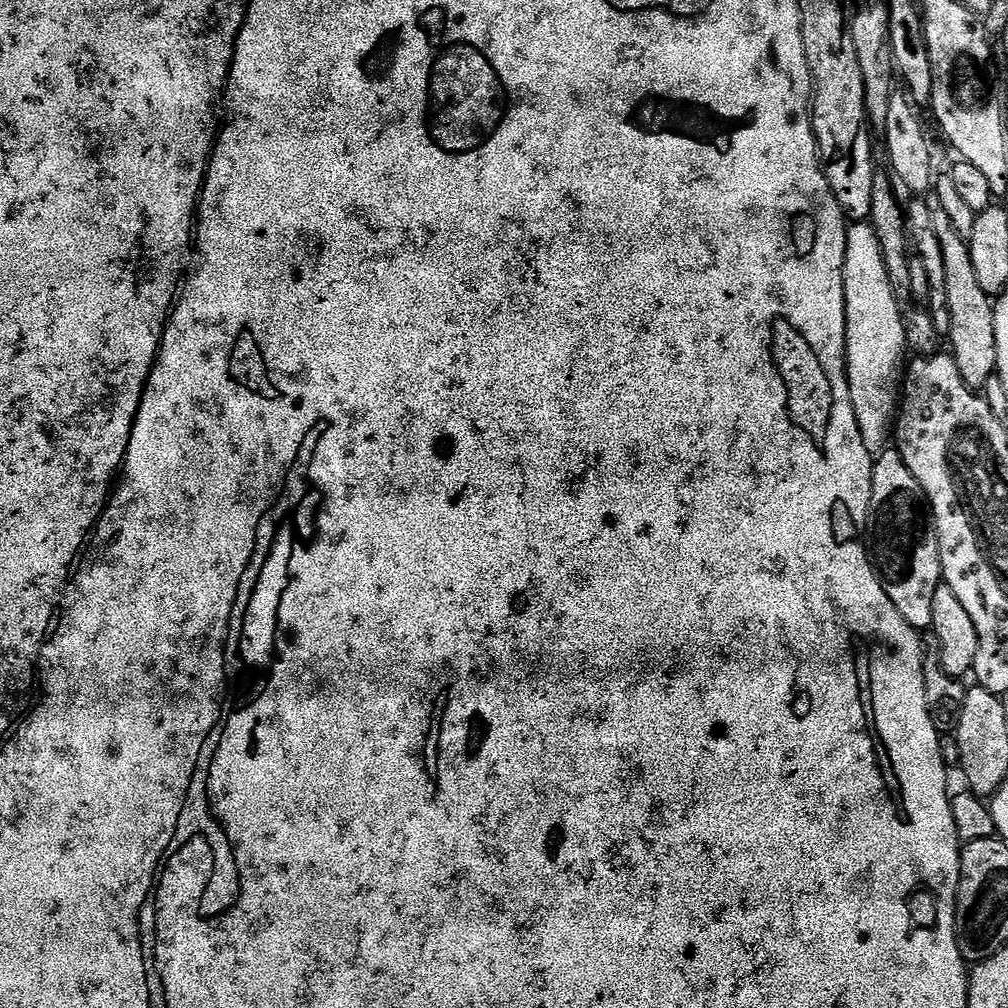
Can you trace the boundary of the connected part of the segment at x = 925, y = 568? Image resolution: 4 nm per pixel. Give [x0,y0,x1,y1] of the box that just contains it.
[862,450,942,630]

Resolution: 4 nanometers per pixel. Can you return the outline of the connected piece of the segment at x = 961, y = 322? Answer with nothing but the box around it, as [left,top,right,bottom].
[927,195,998,390]

